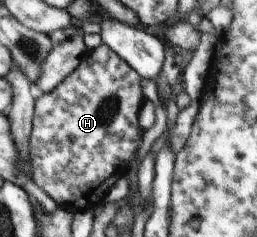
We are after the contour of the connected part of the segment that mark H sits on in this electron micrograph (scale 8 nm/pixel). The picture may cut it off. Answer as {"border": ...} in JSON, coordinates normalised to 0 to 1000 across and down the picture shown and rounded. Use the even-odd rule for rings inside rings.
{"border":[[[409,186],[323,228],[292,300],[198,392],[132,426],[117,570],[125,764],[222,873],[292,895],[362,886],[494,726],[525,633],[556,582],[549,451],[564,430],[549,325]]]}

